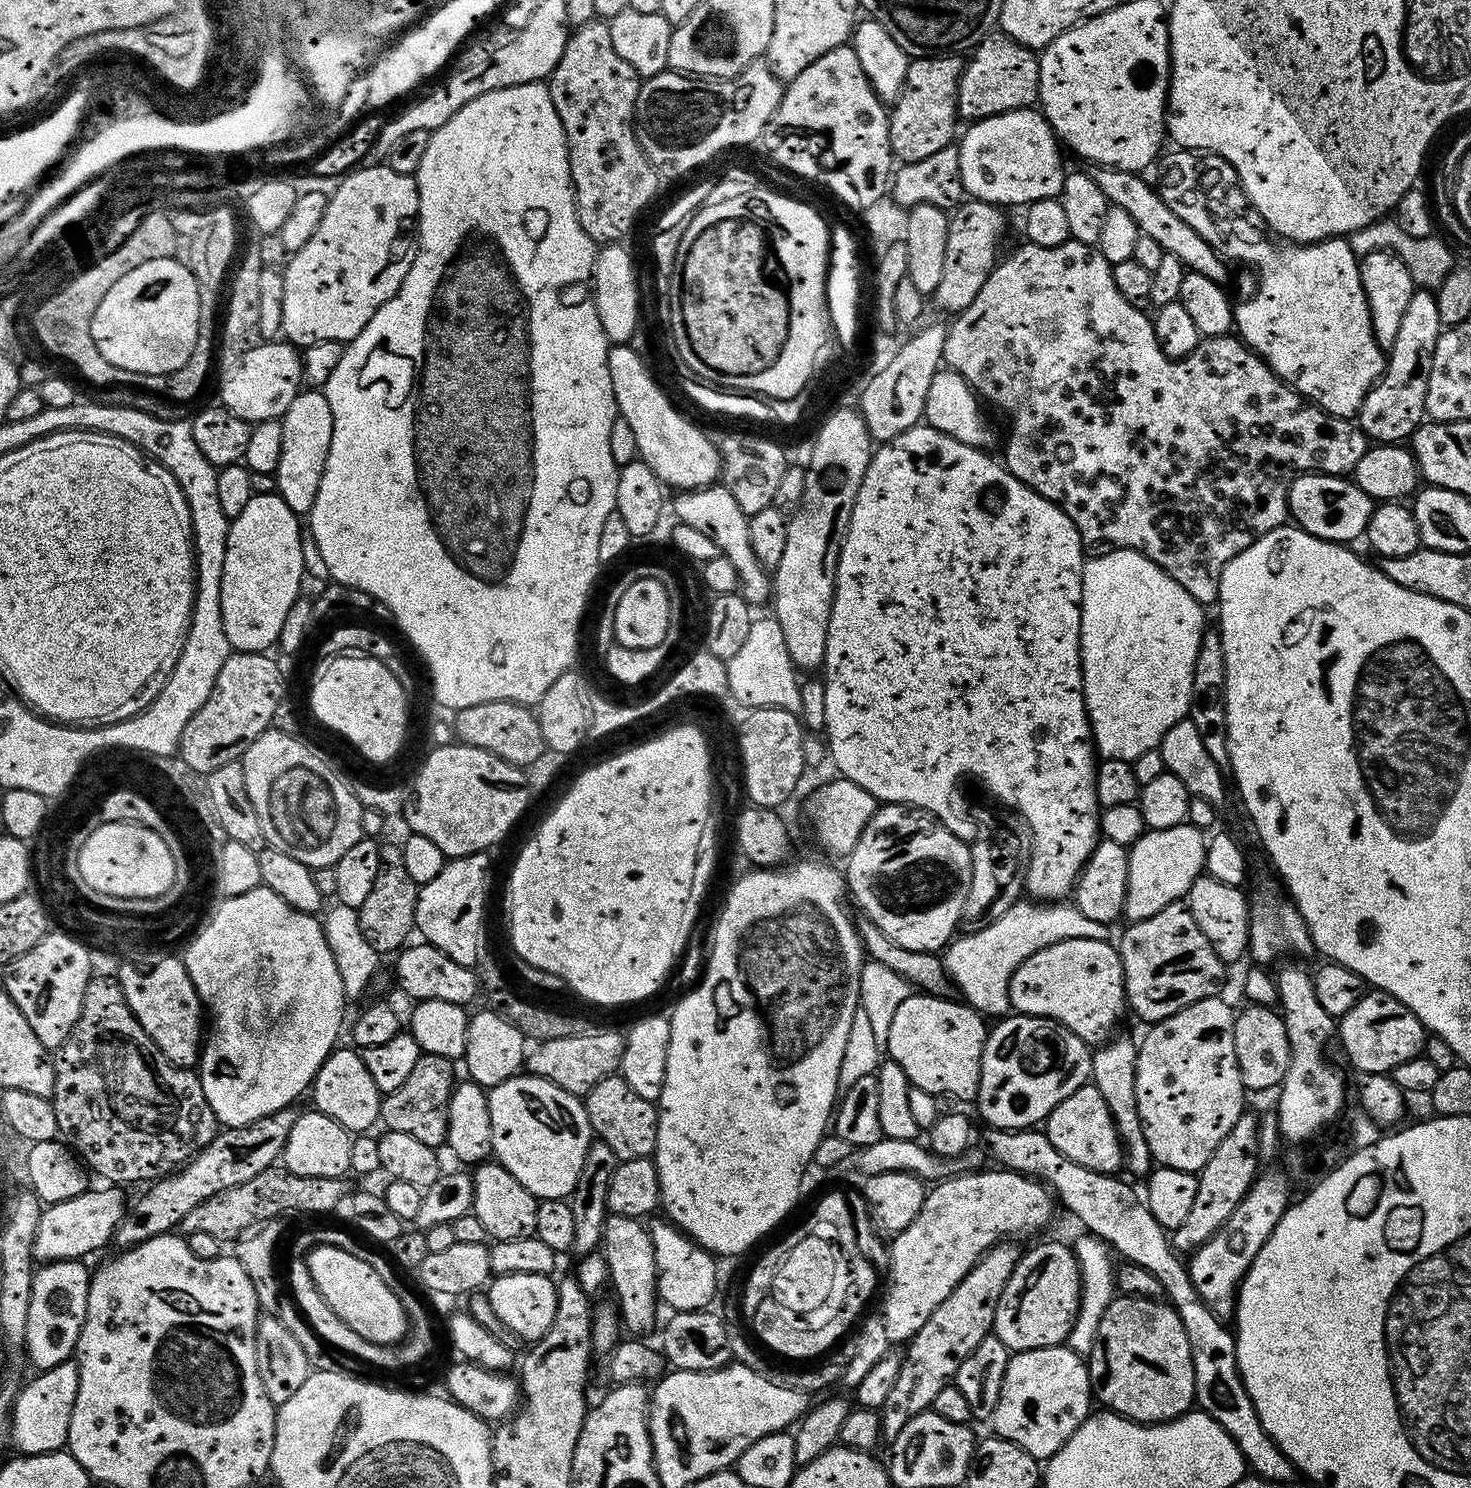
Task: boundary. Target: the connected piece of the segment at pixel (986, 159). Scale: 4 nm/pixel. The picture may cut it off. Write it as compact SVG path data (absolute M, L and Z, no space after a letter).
M1019 108L1016 111L1006 111L992 115L986 119L973 121L968 130L959 137L959 174L962 176L965 193L971 198L995 204L1000 208L1006 206L1027 206L1042 198L1057 199L1065 185L1066 167L1062 164L1062 149L1059 137L1049 126L1041 109Z

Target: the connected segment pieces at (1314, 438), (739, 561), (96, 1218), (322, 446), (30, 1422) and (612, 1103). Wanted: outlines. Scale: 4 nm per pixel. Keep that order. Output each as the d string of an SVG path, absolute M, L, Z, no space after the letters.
M1071 238L1062 242L1062 246L1049 248L1039 248L1027 242L1021 245L1013 256L1005 260L1003 257L997 263L982 290L978 290L974 302L970 302L970 306L953 319L956 320L953 324L947 325L943 363L968 381L972 391L985 401L988 399L994 407L1008 411L1008 441L1004 444L1002 455L1004 467L1030 490L1063 510L1070 522L1074 522L1085 549L1096 550L1101 546L1108 550L1133 548L1135 552L1150 557L1162 571L1168 572L1170 578L1181 584L1197 602L1205 606L1215 605L1220 598L1220 575L1224 565L1270 530L1285 527L1290 516L1288 485L1297 476L1310 472L1322 472L1325 476L1351 473L1358 458L1369 450L1369 436L1359 423L1342 416L1331 416L1311 400L1304 399L1289 384L1285 384L1239 335L1209 336L1201 339L1200 345L1189 356L1180 360L1169 358L1158 346L1152 316L1145 309L1130 306L1130 302L1118 294L1113 265L1100 253L1097 245L1083 244Z
M713 482L707 488L684 490L673 502L676 511L675 519L686 526L694 526L694 530L702 530L718 546L721 556L730 560L737 575L738 592L745 602L751 606L767 605L772 599L772 577L769 569L758 562L758 554L754 554L754 546L750 546L750 526L747 514L734 502L730 490L726 490L723 483Z
M100 1186L97 1192L85 1190L68 1201L49 1204L40 1213L34 1234L32 1255L37 1261L80 1260L111 1241L126 1213L125 1189L120 1186Z
M301 390L290 402L290 410L280 420L282 426L282 458L274 473L275 491L297 516L304 518L312 511L314 498L318 498L318 486L330 454L330 438L334 430L334 414L330 414L330 402L320 390Z
M71 1359L52 1369L37 1371L34 1376L16 1393L10 1415L12 1444L17 1453L26 1456L59 1452L67 1445L70 1414L74 1414L74 1398L78 1398L78 1370Z
M613 1074L602 1078L602 1082L595 1084L588 1095L583 1097L583 1101L586 1118L590 1122L593 1133L599 1140L606 1142L606 1146L610 1146L610 1150L614 1150L614 1154L620 1161L630 1158L646 1158L655 1153L656 1139L658 1138L658 1118L660 1117L657 1105L651 1100L642 1098L634 1090L630 1090L630 1082L626 1082L623 1076Z

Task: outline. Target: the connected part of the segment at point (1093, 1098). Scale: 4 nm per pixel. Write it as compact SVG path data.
M1090 1082L1070 1094L1069 1098L1064 1098L1051 1111L1044 1121L1044 1131L1055 1149L1087 1169L1113 1175L1123 1167L1123 1144L1109 1107L1103 1101L1102 1094L1098 1093L1098 1088Z

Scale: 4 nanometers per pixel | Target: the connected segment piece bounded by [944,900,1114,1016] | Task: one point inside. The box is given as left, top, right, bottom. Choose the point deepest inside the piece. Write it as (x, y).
(981, 964)

